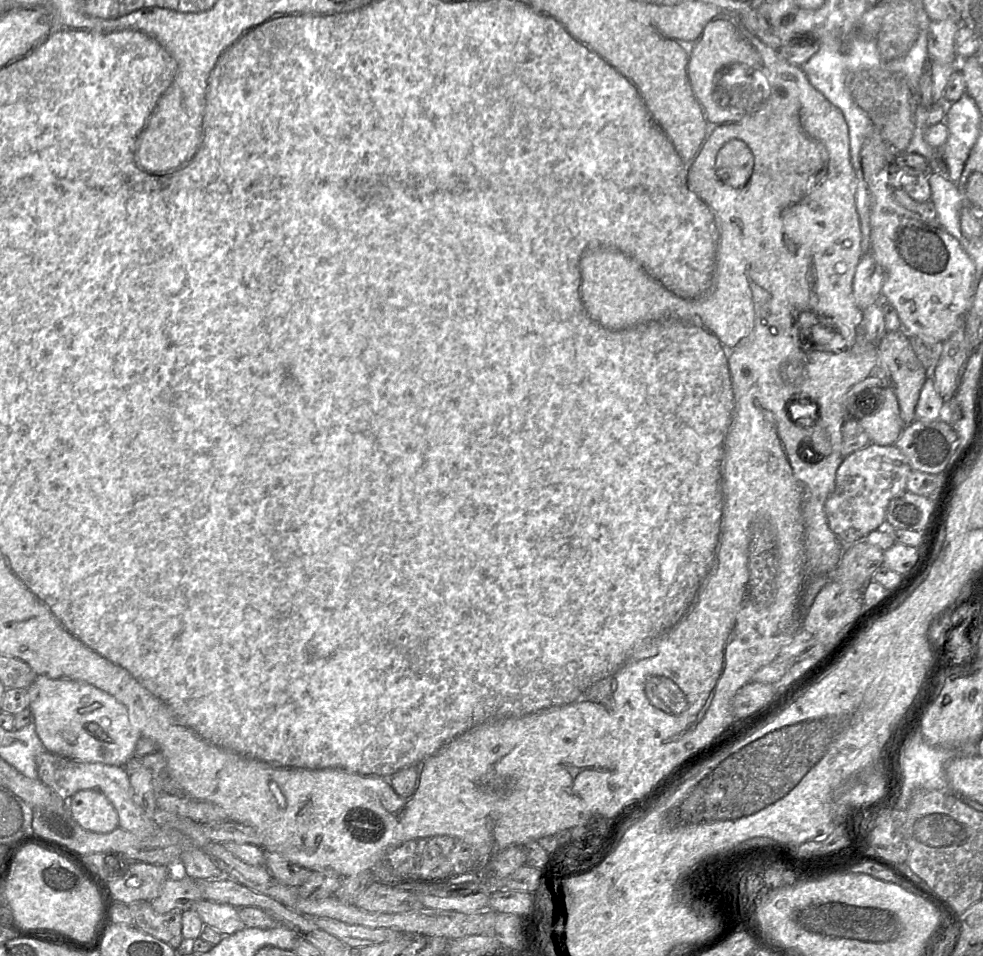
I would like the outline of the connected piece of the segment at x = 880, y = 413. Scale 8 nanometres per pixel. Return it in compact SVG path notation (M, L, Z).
M891 387L882 389L882 405L874 413L859 420L871 443L881 446L894 445L906 424L900 416L898 399Z

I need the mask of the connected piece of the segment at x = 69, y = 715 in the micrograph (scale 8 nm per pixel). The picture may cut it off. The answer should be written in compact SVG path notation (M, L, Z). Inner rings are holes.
M40 676L27 688L29 709L36 733L46 751L79 762L103 763L124 767L135 756L135 747L140 733L131 724L126 707L107 692L83 681L52 679Z

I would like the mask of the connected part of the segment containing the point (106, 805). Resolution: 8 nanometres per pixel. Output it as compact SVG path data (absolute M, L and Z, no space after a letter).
M96 789L76 792L68 800L73 819L85 830L109 833L119 827L119 818L107 797Z

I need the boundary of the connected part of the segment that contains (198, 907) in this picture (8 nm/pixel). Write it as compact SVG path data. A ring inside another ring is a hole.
M200 900L189 910L197 912L205 925L216 929L222 936L231 935L244 928L238 909L229 904Z

